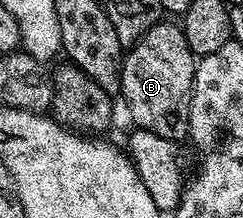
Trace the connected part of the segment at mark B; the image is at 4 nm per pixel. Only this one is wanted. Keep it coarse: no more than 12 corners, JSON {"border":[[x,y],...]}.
{"border":[[177,21],[127,49],[120,94],[133,125],[190,133],[196,56]]}

